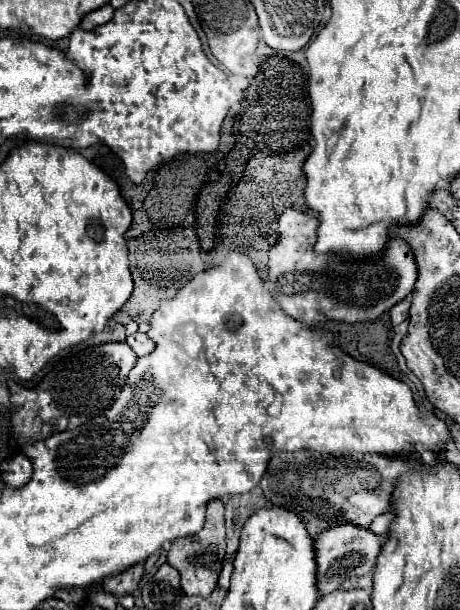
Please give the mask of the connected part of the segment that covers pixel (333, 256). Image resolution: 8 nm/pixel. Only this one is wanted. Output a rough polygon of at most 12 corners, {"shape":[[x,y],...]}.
{"shape":[[278,219],[266,289],[306,325],[366,323],[412,293],[414,253],[316,253],[318,219]]}

